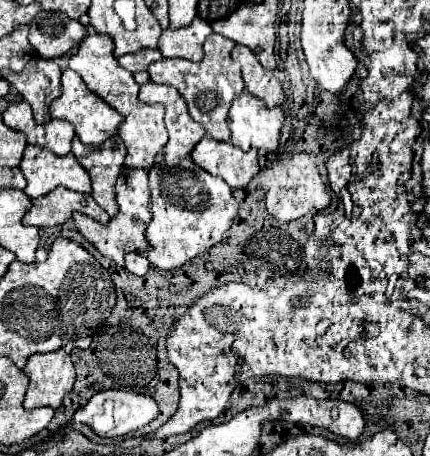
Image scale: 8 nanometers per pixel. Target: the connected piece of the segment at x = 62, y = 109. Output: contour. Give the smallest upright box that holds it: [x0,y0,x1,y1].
[50,68,124,146]

